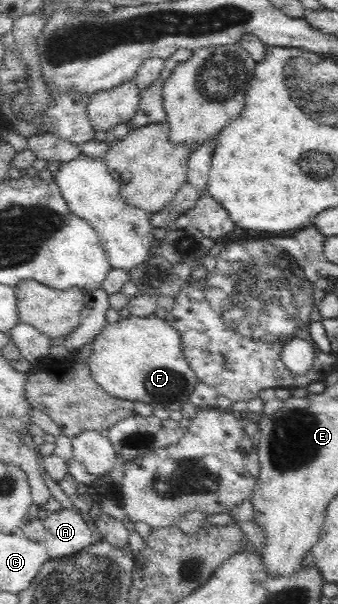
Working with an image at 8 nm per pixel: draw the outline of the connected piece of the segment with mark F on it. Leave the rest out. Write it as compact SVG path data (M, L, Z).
M131 315L127 318L120 318L115 323L109 323L93 339L92 354L87 359L87 363L90 364L92 379L108 395L116 399L147 403L154 409L164 407L170 411L180 410L189 400L194 386L199 382L183 355L181 336L176 328L154 315L142 318Z

